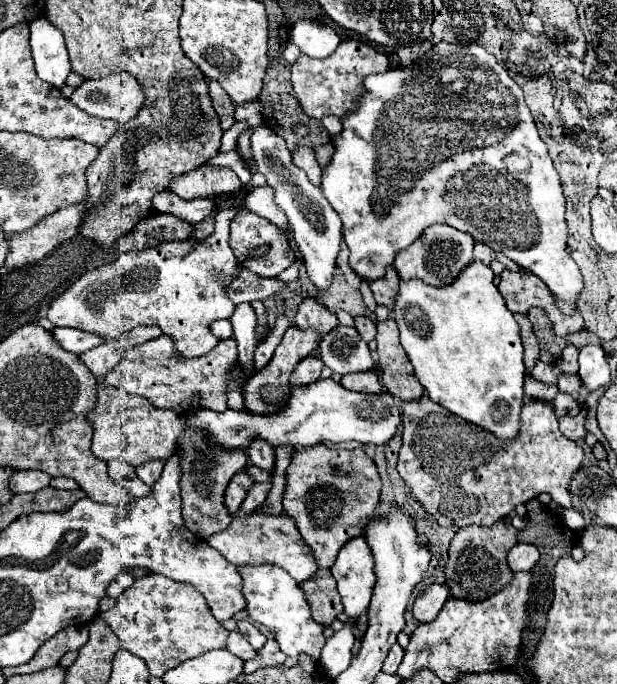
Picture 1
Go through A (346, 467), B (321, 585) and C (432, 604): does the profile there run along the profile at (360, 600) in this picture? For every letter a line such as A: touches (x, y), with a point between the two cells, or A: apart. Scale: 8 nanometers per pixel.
A: touches (342, 548)
B: touches (337, 589)
C: apart

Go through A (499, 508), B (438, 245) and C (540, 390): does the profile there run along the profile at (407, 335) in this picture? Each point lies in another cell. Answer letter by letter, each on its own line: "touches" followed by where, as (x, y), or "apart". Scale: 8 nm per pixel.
A: touches (476, 424)
B: touches (437, 285)
C: touches (523, 386)

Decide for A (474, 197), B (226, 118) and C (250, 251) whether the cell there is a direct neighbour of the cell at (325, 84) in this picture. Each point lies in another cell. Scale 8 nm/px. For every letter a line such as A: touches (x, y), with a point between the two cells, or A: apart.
A: touches (363, 89)
B: apart
C: apart

